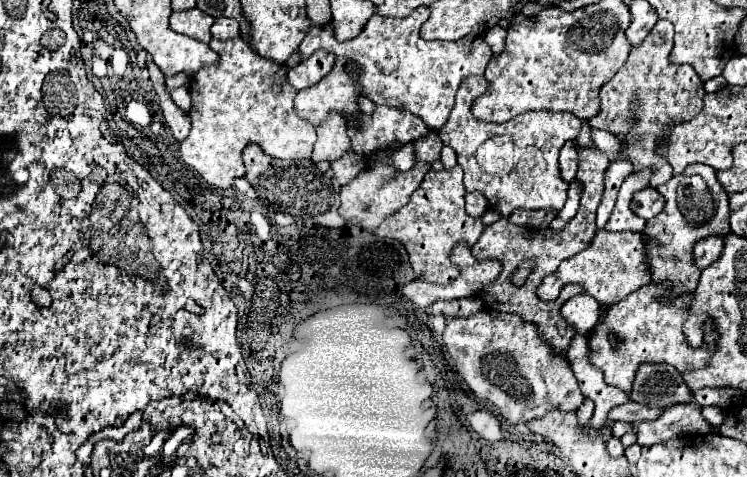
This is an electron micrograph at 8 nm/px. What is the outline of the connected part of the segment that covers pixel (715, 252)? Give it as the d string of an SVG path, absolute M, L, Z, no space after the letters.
M710 236L710 238L706 238L706 240L700 240L700 242L694 246L696 266L698 266L700 270L704 270L706 266L710 266L714 260L720 258L722 248L724 248L724 238L720 238L720 236Z

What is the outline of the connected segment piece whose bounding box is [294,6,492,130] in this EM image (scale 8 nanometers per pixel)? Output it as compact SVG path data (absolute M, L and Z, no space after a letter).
M428 6L416 8L406 18L384 18L374 14L364 26L362 34L352 38L350 42L338 42L334 38L332 24L312 26L298 48L302 58L308 58L312 52L324 48L336 54L336 66L330 76L296 94L294 104L298 116L306 118L314 126L320 126L320 122L324 122L332 110L336 110L338 114L356 112L356 98L364 94L376 104L408 110L420 116L432 130L440 130L454 108L454 96L460 88L460 82L472 74L482 76L486 64L492 58L492 50L484 42L484 34L470 34L458 42L422 40L418 32L428 16Z

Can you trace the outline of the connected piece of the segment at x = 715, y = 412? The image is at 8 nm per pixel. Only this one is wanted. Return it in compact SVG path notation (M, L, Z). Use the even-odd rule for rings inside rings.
M706 406L706 408L702 408L702 416L714 426L714 428L718 428L718 426L722 426L722 422L724 422L724 410L720 410L720 408L716 408L716 406Z

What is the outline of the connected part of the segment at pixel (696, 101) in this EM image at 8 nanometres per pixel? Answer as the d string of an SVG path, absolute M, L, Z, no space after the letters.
M658 20L646 40L630 50L626 64L614 74L614 78L600 90L602 108L588 120L592 128L606 130L622 138L624 146L614 160L628 158L634 164L634 172L652 168L650 188L656 188L672 178L672 166L658 156L654 150L658 146L664 128L672 122L691 120L702 110L704 86L698 74L688 64L670 64L668 56L672 50L674 26L668 20Z

